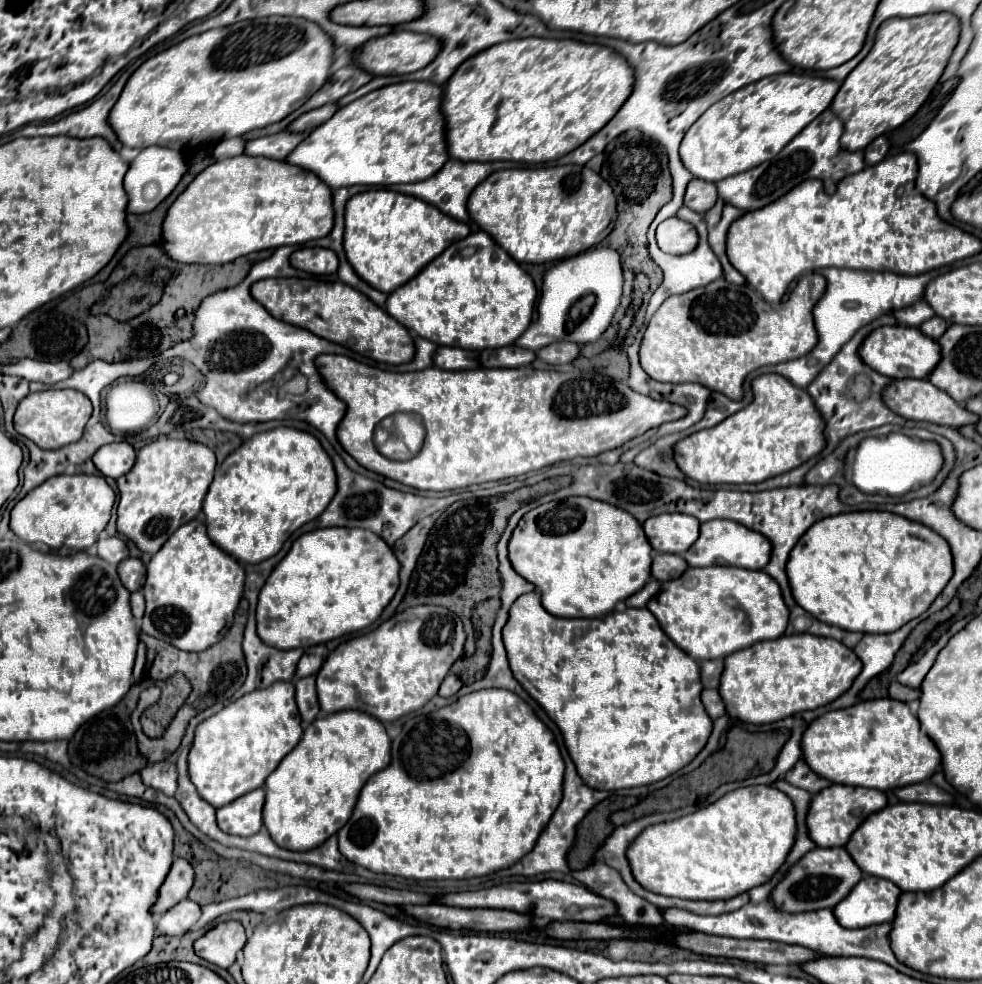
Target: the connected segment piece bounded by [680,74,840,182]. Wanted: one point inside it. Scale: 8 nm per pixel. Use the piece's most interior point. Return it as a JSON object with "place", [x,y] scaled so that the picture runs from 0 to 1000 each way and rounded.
{"place":[763,128]}

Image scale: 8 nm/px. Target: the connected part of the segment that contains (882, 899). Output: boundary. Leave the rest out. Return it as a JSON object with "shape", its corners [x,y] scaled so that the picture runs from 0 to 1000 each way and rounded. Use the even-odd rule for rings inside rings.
{"shape":[[[884,890],[849,921],[849,931],[859,943],[888,941],[890,937],[906,937],[910,933],[916,902],[900,892]]]}

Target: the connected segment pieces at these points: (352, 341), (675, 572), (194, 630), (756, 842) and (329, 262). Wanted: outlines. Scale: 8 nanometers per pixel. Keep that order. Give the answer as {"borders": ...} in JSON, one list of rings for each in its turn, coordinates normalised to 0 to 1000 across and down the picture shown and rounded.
{"borders":[[[[273,283],[263,285],[255,297],[257,303],[265,307],[279,323],[303,333],[312,333],[330,346],[348,350],[383,368],[405,372],[420,366],[422,362],[418,337],[397,323],[389,313],[377,307],[369,297],[346,285],[332,287],[320,283]]],[[[668,563],[664,571],[664,587],[668,587],[670,591],[686,589],[686,587],[692,587],[699,577],[701,575],[697,567],[690,563]]],[[[196,528],[183,535],[171,551],[155,565],[149,575],[149,593],[145,598],[149,608],[149,624],[145,628],[145,642],[187,663],[206,663],[222,652],[238,632],[238,620],[248,598],[248,577],[232,563],[228,563],[210,543],[206,528]]],[[[786,799],[745,803],[729,815],[688,833],[660,839],[637,864],[654,902],[699,915],[741,915],[778,898],[798,878],[811,848],[807,813]]],[[[305,252],[295,260],[295,268],[303,274],[310,274],[320,280],[340,278],[344,274],[344,260],[340,254],[334,252]]]]}

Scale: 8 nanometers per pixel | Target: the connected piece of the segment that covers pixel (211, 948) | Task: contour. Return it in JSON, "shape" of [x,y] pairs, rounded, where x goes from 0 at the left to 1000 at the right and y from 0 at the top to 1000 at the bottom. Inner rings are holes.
{"shape":[[[240,935],[226,937],[212,945],[206,953],[198,957],[198,965],[204,974],[224,984],[232,984],[238,980],[242,965],[251,959],[248,941]]]}

